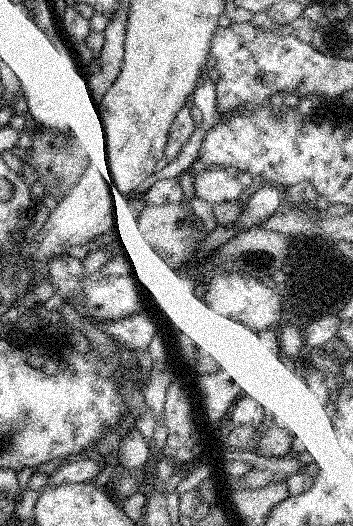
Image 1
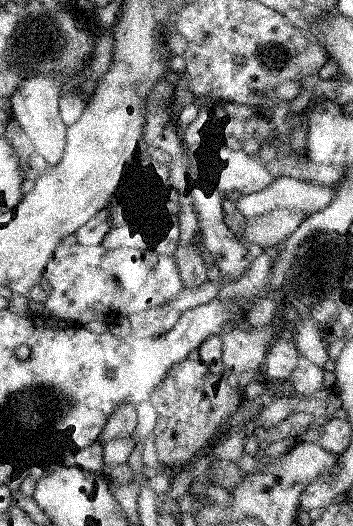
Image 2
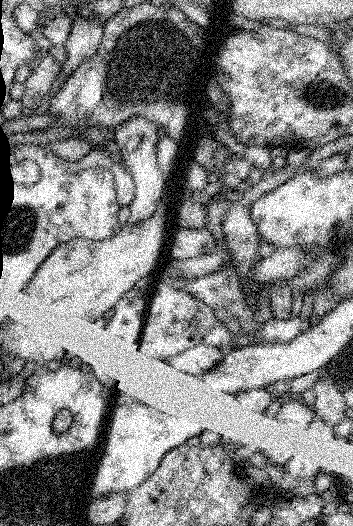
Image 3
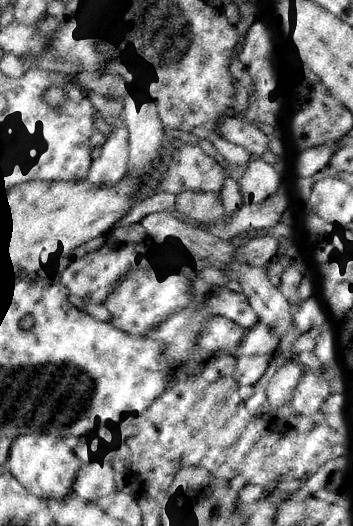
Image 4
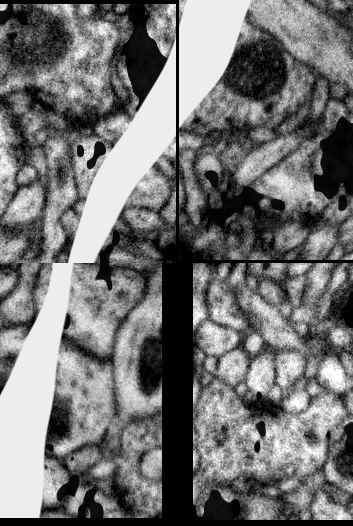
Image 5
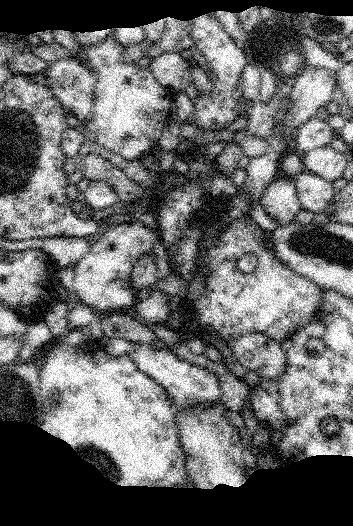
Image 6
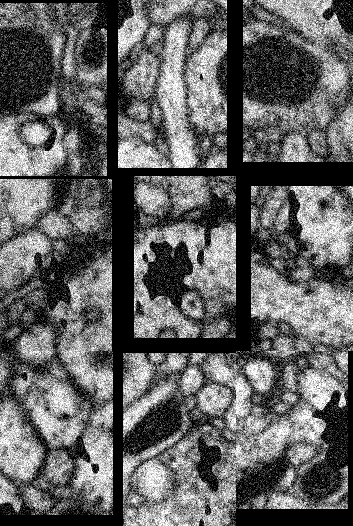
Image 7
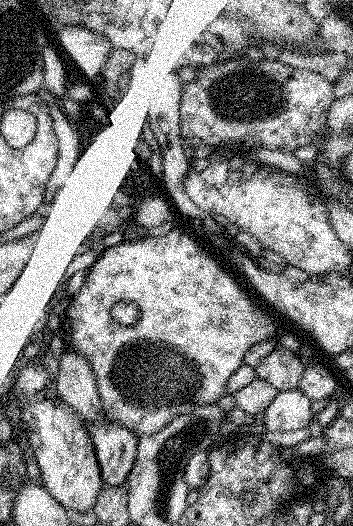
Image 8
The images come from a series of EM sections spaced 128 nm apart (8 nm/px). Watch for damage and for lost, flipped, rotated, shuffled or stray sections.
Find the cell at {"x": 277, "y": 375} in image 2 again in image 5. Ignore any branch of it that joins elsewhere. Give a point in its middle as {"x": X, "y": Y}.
{"x": 261, "y": 376}

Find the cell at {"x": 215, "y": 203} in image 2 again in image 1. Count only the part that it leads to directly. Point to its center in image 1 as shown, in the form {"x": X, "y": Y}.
{"x": 242, "y": 300}

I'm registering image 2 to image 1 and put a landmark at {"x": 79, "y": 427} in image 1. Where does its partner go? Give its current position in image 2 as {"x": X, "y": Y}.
{"x": 68, "y": 415}

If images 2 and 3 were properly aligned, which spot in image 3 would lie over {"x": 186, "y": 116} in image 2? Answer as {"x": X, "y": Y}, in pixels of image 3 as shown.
{"x": 230, "y": 158}

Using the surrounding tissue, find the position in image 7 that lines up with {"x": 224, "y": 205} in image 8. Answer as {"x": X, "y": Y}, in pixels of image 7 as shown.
{"x": 260, "y": 205}

